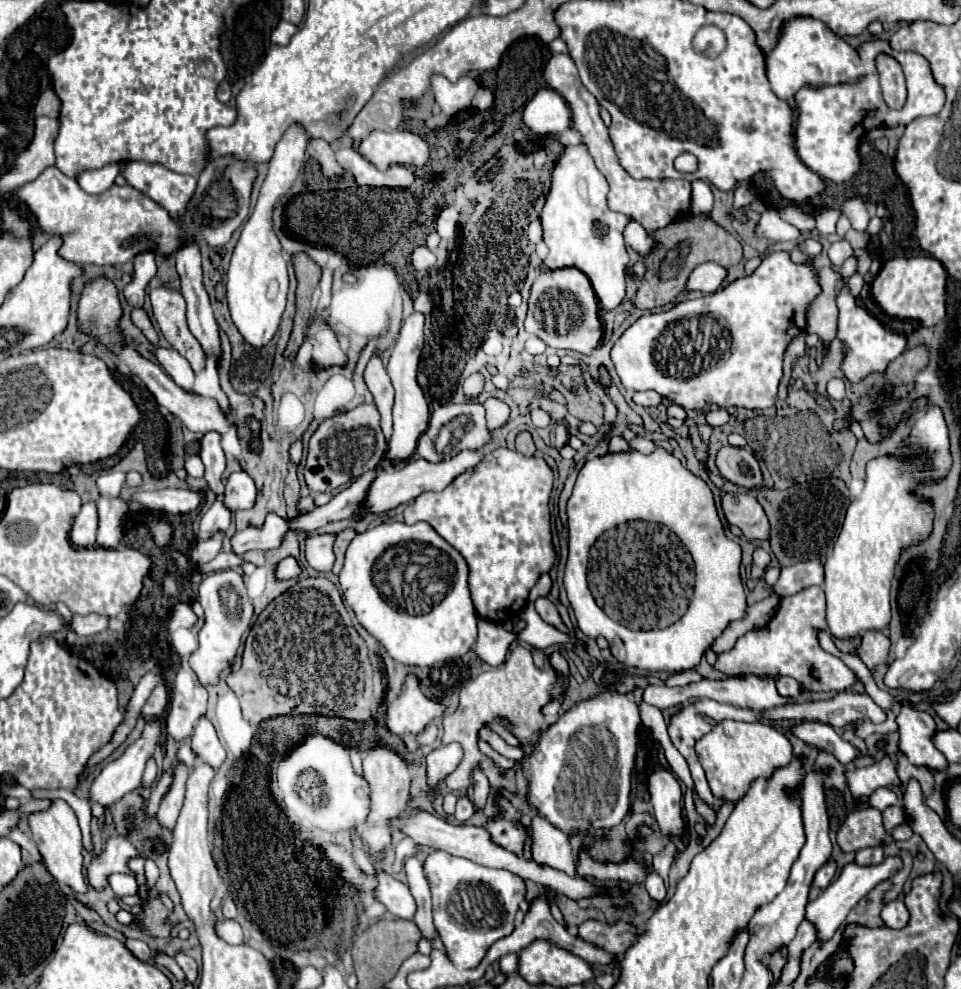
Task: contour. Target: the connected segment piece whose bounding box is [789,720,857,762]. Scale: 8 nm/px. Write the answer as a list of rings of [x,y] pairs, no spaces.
[[[803,720],[803,722],[791,724],[789,730],[799,740],[803,740],[819,750],[831,752],[839,762],[853,762],[853,758],[857,756],[857,750],[849,742],[845,742],[841,736],[837,736],[829,724]]]

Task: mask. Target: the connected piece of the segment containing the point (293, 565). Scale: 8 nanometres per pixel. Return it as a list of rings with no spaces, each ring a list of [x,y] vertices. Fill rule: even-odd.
[[[293,556],[283,558],[283,560],[277,564],[277,568],[275,568],[275,578],[277,578],[277,580],[289,580],[289,578],[295,578],[295,576],[299,576],[299,574],[301,574],[301,568],[299,568],[299,564],[295,562]]]

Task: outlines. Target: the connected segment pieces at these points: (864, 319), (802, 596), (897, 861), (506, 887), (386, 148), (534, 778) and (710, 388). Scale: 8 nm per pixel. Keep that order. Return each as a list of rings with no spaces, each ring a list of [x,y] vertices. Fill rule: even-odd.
[[[847,286],[843,288],[843,292],[837,298],[837,306],[839,306],[839,330],[837,330],[837,334],[847,344],[847,358],[843,362],[845,378],[849,378],[851,382],[857,382],[871,372],[885,370],[889,362],[893,362],[899,354],[903,354],[905,338],[901,334],[889,332],[879,320],[875,320],[861,306],[857,306],[855,298],[847,292]]]
[[[809,586],[793,596],[781,598],[779,612],[771,618],[771,622],[761,630],[751,630],[743,634],[733,650],[717,656],[715,670],[725,676],[795,676],[801,684],[803,692],[819,692],[819,690],[849,690],[859,682],[857,674],[837,656],[831,656],[821,650],[813,630],[827,630],[826,598],[821,586]]]
[[[889,856],[889,858],[885,858],[879,866],[857,866],[857,864],[853,864],[853,862],[847,864],[847,866],[843,868],[841,876],[839,876],[833,884],[829,884],[815,900],[811,900],[811,902],[807,904],[807,916],[805,916],[805,918],[815,924],[817,934],[819,934],[821,940],[831,938],[833,932],[845,922],[845,916],[849,914],[849,910],[851,910],[875,884],[887,880],[887,878],[893,876],[899,868],[901,868],[901,858],[899,858],[899,856]]]
[[[443,850],[431,852],[423,868],[433,894],[435,930],[445,944],[447,958],[459,968],[475,968],[495,940],[513,932],[515,912],[527,896],[525,880],[513,872],[487,868]]]
[[[407,130],[395,132],[371,132],[361,144],[361,154],[377,168],[389,168],[391,164],[423,166],[429,160],[427,144]]]
[[[603,692],[565,712],[539,736],[531,754],[527,756],[527,768],[523,760],[523,772],[529,778],[531,806],[537,808],[537,812],[543,818],[547,818],[553,826],[557,826],[567,834],[575,828],[593,832],[617,826],[629,810],[629,790],[631,790],[629,774],[635,762],[639,724],[641,718],[635,702],[625,694],[613,694],[613,692]]]
[[[809,236],[799,242],[797,248],[807,256],[807,262],[795,264],[787,250],[775,250],[763,256],[753,274],[735,278],[707,297],[679,302],[667,312],[641,316],[611,350],[611,360],[621,384],[627,390],[655,390],[685,410],[703,410],[705,404],[745,410],[771,408],[777,400],[787,348],[795,336],[805,332],[807,308],[821,292],[819,270],[815,266],[815,258],[823,252],[821,242]],[[683,316],[699,318],[699,328],[703,328],[701,340],[707,332],[705,328],[713,328],[703,340],[705,362],[689,362],[689,354],[681,350],[677,338],[671,336],[671,340],[665,340],[665,336],[661,336],[667,324],[675,320],[675,324],[679,324]]]

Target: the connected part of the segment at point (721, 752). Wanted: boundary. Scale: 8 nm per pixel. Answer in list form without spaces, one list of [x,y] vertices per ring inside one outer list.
[[[721,720],[715,724],[715,728],[695,744],[695,752],[705,770],[713,796],[731,804],[737,804],[757,778],[771,778],[771,772],[793,760],[791,742],[783,732],[769,724],[737,720]]]

